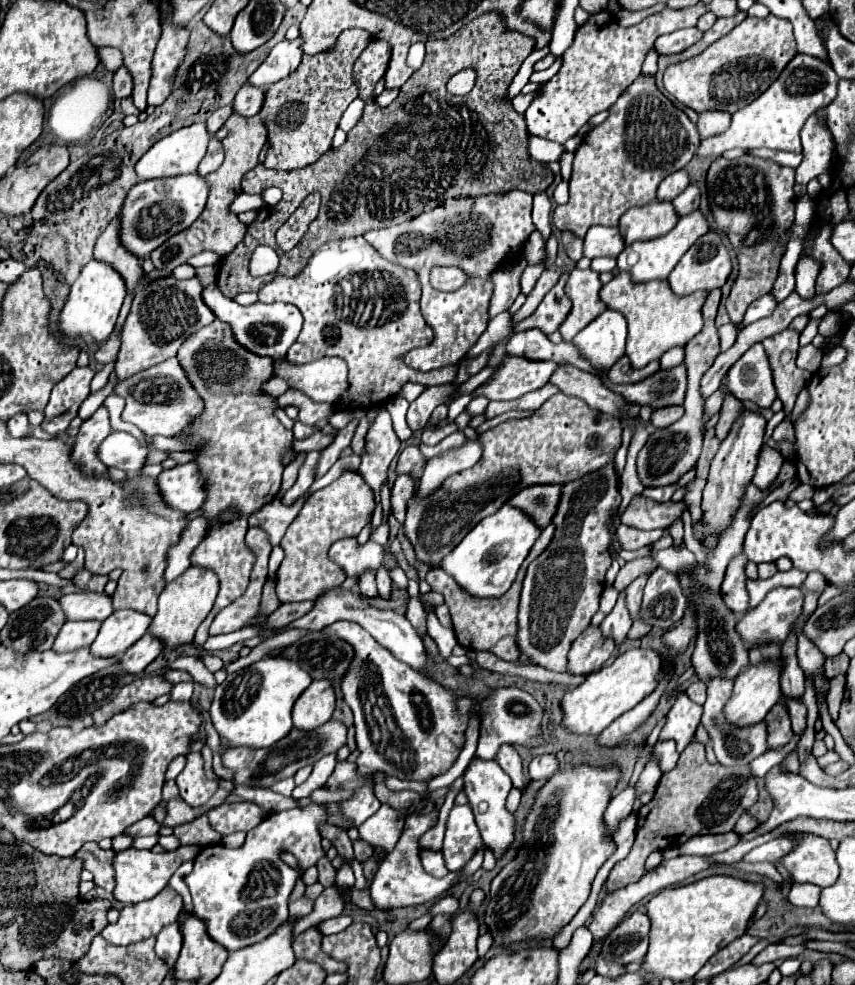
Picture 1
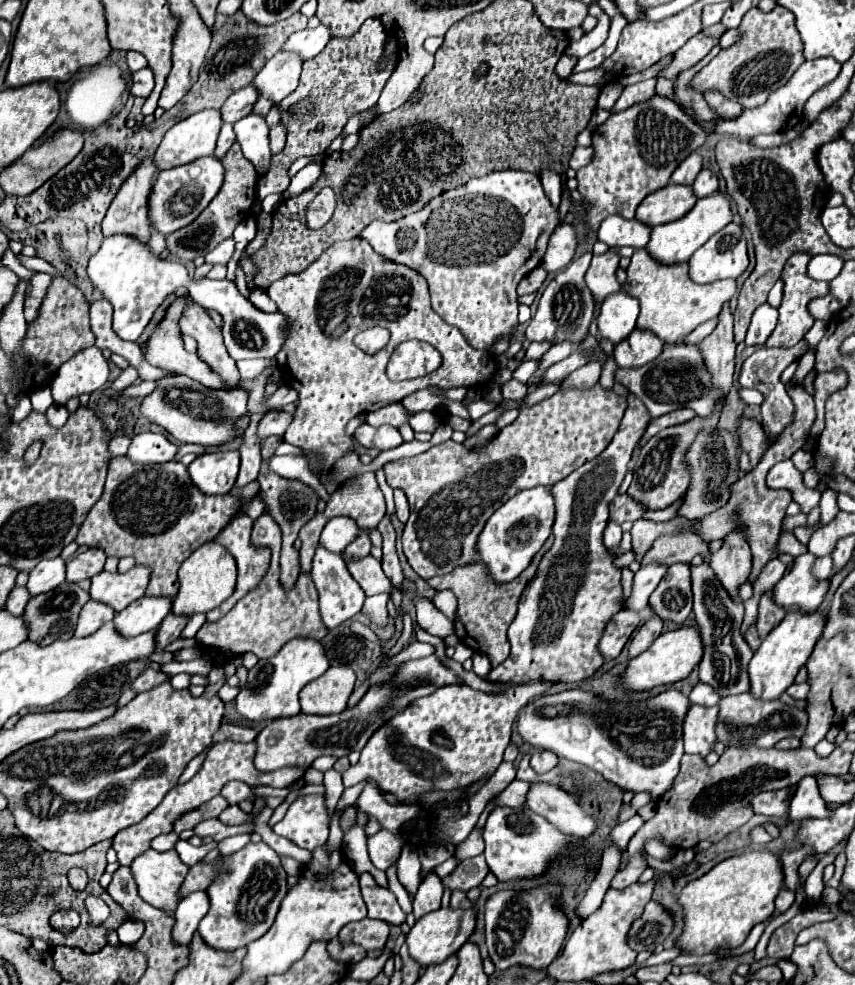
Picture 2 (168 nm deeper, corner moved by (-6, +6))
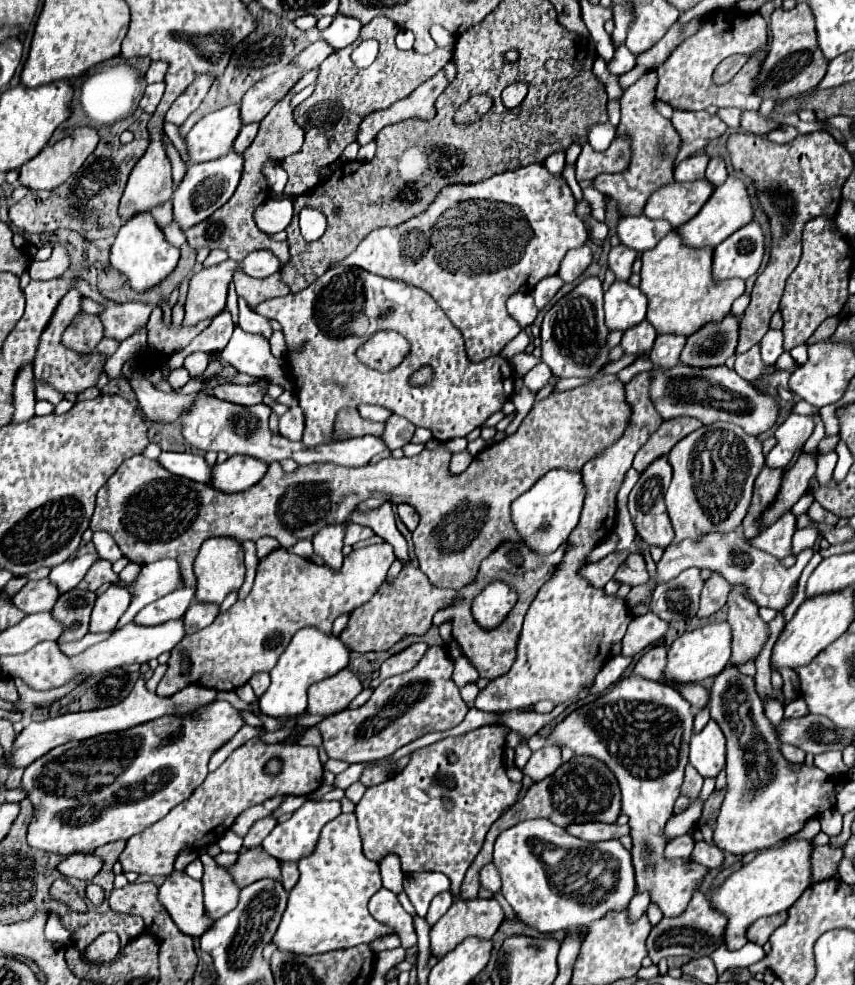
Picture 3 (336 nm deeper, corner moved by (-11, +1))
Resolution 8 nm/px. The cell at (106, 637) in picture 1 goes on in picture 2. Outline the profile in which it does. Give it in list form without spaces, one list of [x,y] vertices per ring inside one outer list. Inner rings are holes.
[[[142,596],[124,610],[116,612],[112,622],[120,636],[124,638],[138,636],[142,632],[156,630],[158,624],[164,620],[164,616],[170,612],[170,608],[172,608],[172,598]]]

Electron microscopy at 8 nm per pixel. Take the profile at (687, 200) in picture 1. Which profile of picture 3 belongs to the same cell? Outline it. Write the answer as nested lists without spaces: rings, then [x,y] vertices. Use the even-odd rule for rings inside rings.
[[[713,157],[713,159],[709,161],[709,165],[707,165],[705,179],[707,179],[711,185],[719,187],[719,185],[725,181],[725,177],[727,177],[727,169],[725,169],[723,157]]]

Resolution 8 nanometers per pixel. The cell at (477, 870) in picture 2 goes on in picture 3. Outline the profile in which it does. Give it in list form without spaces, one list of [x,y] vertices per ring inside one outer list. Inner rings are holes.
[[[493,863],[485,865],[485,869],[481,871],[481,885],[487,887],[489,891],[493,891],[493,893],[499,893],[499,889],[501,889],[501,875],[499,875],[499,871],[497,871],[497,867]]]

